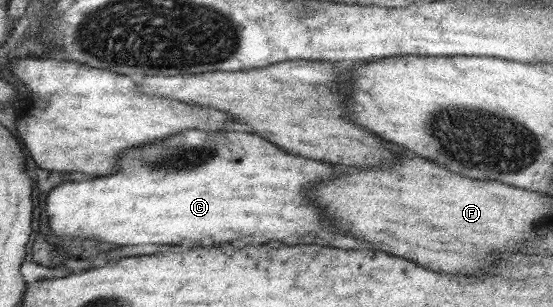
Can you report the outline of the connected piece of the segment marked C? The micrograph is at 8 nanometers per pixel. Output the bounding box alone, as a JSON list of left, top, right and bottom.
[45,129,337,245]

